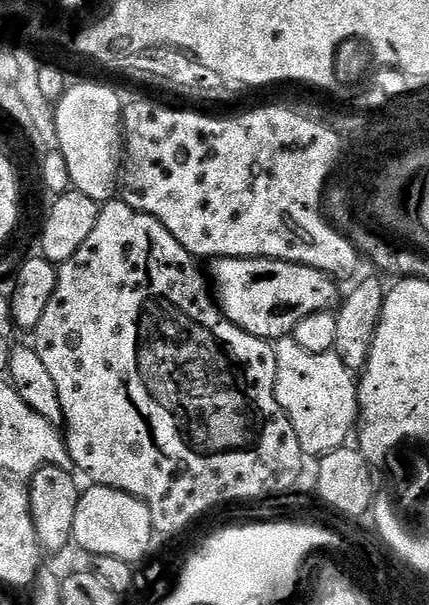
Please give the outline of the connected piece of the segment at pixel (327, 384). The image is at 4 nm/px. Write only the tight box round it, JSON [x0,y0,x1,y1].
[274,338,359,458]

